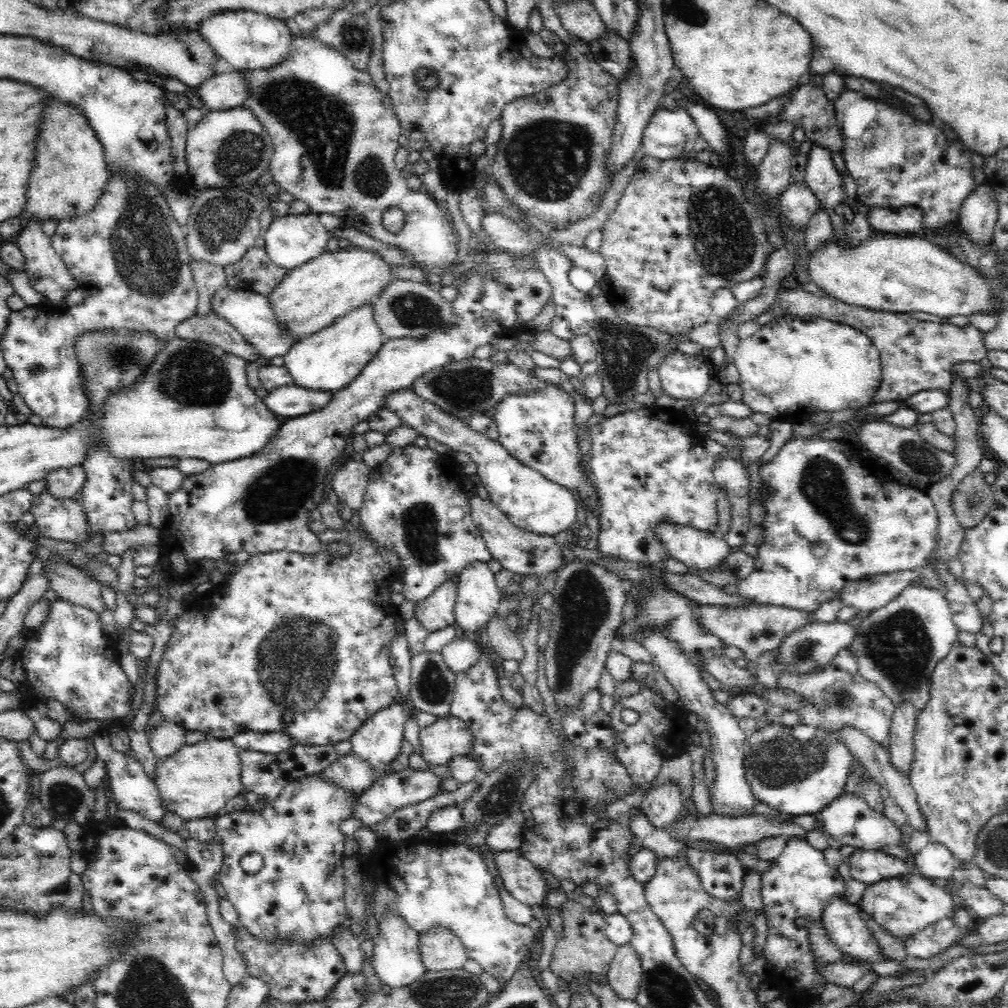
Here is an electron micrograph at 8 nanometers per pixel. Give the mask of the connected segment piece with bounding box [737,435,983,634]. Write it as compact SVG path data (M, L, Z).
M814 435L788 440L774 459L759 470L762 489L766 491L766 519L760 525L765 541L758 548L754 572L737 584L739 594L761 606L815 611L821 604L836 599L850 580L930 569L932 575L927 577L942 583L957 630L976 634L983 625L977 604L968 595L967 586L950 573L947 562L937 558L939 516L932 497L921 488L898 481L888 470L880 472L864 460L857 446L841 440L822 440Z

